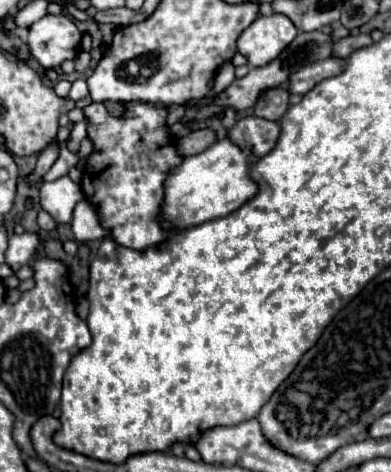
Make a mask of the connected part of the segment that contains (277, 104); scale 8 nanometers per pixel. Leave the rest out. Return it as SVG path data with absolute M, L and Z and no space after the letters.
M285 88L265 90L259 96L253 112L255 116L265 118L265 120L279 120L287 110L287 98L289 98L289 92Z

